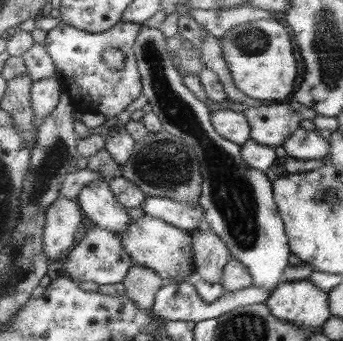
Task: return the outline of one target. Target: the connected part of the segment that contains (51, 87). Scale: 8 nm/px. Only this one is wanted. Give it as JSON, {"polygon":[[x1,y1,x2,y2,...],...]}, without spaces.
{"polygon":[[56,76,35,81,32,87,32,108,37,117,47,119,60,104,63,94]]}

